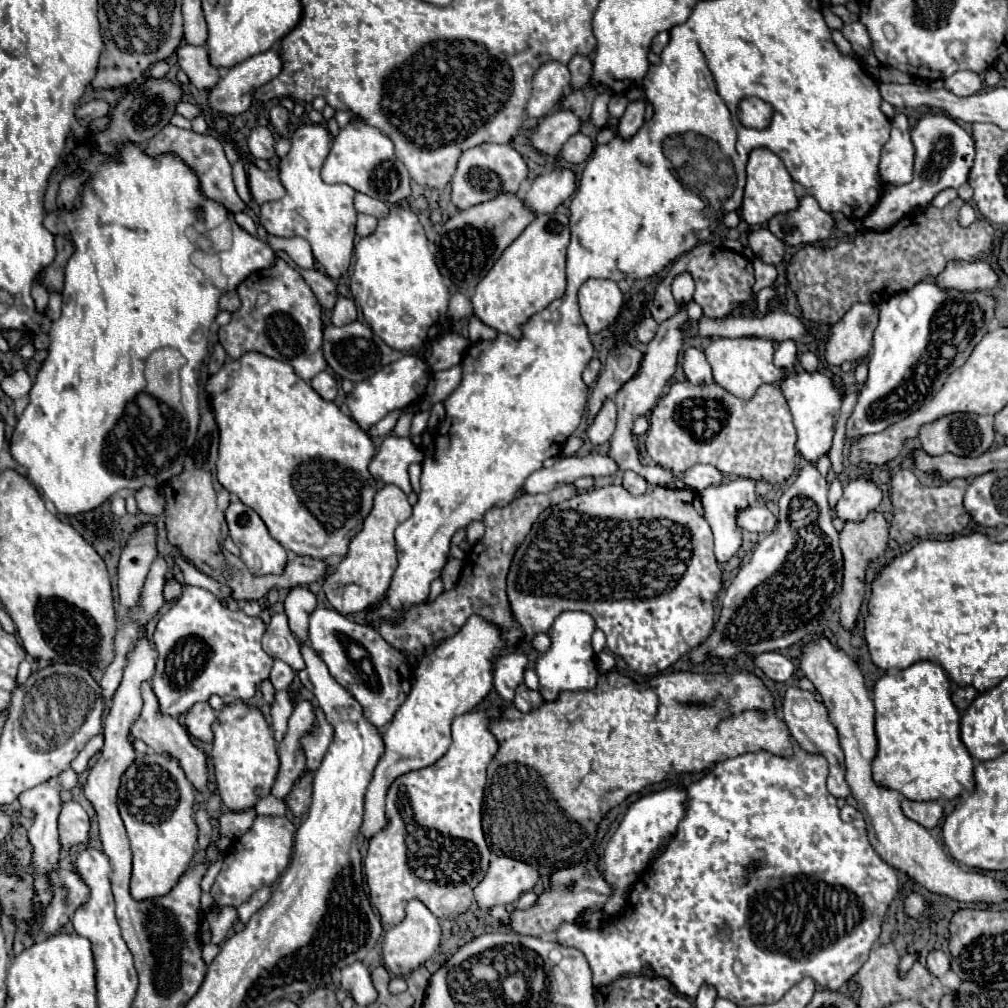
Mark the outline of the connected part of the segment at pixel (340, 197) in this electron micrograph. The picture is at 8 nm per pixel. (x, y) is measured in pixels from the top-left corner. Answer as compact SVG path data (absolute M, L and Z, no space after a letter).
M300 125L292 135L292 149L282 159L278 177L286 189L280 201L264 203L260 207L260 225L276 237L306 237L312 245L318 269L328 277L338 279L348 271L354 253L354 195L356 191L348 185L328 185L320 177L320 169L330 151L330 133L322 125Z

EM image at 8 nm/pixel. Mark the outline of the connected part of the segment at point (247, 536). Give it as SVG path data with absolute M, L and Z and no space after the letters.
M232 499L226 509L226 523L230 529L232 541L240 549L240 559L246 563L250 573L254 575L268 575L268 573L282 573L286 565L286 549L268 533L264 521L258 517L256 511L246 507L240 499Z

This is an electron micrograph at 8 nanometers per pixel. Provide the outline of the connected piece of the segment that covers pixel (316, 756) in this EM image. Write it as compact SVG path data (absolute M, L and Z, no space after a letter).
M314 701L314 709L316 709L316 721L318 721L318 725L316 725L314 733L310 733L310 735L306 735L302 739L302 747L304 747L304 753L306 753L306 767L308 767L308 771L314 771L320 765L320 761L322 761L322 757L324 757L330 741L332 741L332 727L326 723L324 713L316 705L316 701Z

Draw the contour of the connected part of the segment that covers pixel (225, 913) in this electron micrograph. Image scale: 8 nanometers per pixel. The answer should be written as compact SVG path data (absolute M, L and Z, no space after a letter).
M224 907L220 913L210 911L206 915L206 919L210 923L210 931L212 931L212 943L220 945L226 939L226 935L228 935L236 917L238 917L238 913L236 913L234 907Z

